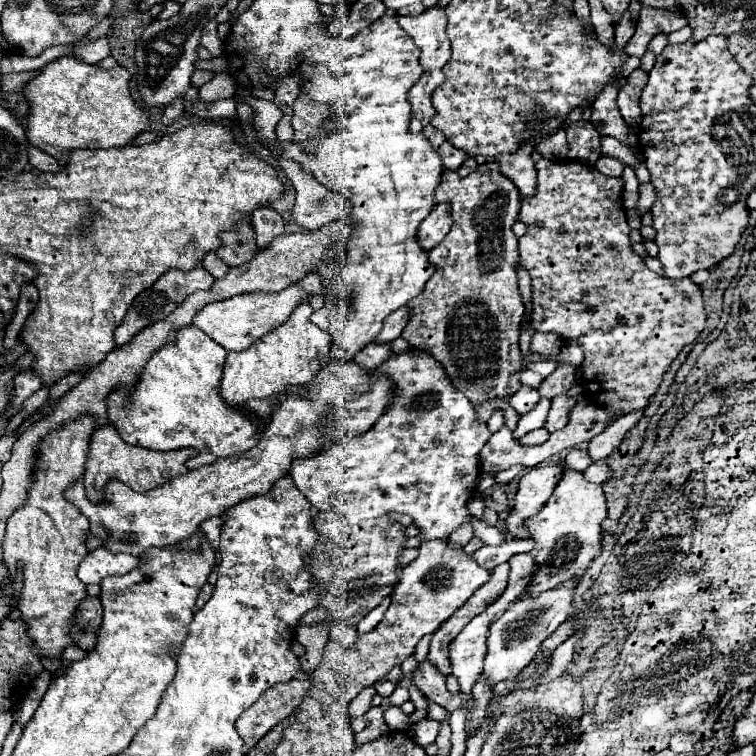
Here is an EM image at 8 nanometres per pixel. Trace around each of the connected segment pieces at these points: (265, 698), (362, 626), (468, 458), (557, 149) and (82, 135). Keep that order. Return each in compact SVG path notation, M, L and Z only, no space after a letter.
M302 677L292 679L286 685L270 687L236 721L236 731L244 739L244 745L254 747L274 725L284 721L302 703L310 685L310 677Z
M386 597L384 599L384 603L380 605L380 607L376 607L376 609L372 609L360 623L358 623L358 635L362 635L362 633L368 633L370 629L374 629L380 621L382 621L382 617L384 617L384 611L388 609L388 605L390 605L390 597Z
M414 349L412 353L394 353L376 369L376 373L386 373L396 385L390 409L380 417L378 425L364 435L352 437L350 441L338 441L314 457L296 459L290 469L294 485L314 509L334 511L344 519L346 525L356 525L358 521L396 511L412 515L424 541L448 537L462 523L470 521L474 525L474 537L482 539L486 545L500 545L504 541L502 533L496 527L488 527L484 521L474 519L466 507L466 501L474 495L476 481L480 477L478 453L490 439L486 423L476 421L474 405L452 387L442 365L426 351Z
M556 131L554 135L542 139L536 147L536 151L546 157L546 159L554 159L554 161L560 161L560 159L566 159L566 153L568 153L568 143L566 143L566 135L564 131Z
M74 57L50 61L24 89L24 97L30 103L28 141L56 157L62 167L68 163L68 153L74 149L130 145L134 137L148 129L150 117L132 99L128 83L130 73L124 67L106 71Z

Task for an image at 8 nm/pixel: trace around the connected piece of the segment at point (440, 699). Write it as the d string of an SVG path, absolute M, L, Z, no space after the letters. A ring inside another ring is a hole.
M428 661L420 663L418 665L418 671L412 675L412 683L424 691L430 699L434 699L438 705L442 705L444 709L448 711L456 711L456 709L466 709L466 731L468 733L476 733L484 721L472 725L472 717L470 713L474 711L474 695L462 695L462 693L456 693L452 695L448 689L446 689L446 681L444 681L444 675L438 673L438 669L434 669Z

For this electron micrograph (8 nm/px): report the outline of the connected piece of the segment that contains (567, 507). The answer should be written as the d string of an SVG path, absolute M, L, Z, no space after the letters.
M562 463L562 479L558 481L552 497L534 517L526 521L526 527L532 533L530 539L536 541L534 553L536 573L532 575L528 585L530 597L536 597L546 589L554 589L574 577L580 579L580 575L586 573L594 557L600 555L602 547L600 523L604 519L606 519L606 497L602 485L586 481L580 471L574 471Z

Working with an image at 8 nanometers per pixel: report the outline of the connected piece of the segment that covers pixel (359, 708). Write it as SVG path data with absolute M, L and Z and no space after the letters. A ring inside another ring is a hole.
M376 685L366 687L366 689L364 689L364 691L350 703L350 717L362 717L362 715L368 711L368 707L370 707L370 699L372 699L372 695L376 693L374 687L376 687Z

